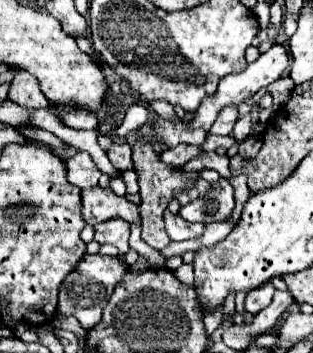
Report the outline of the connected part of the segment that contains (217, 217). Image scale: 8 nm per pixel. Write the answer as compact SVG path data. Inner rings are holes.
M220 179L212 187L206 197L192 201L190 205L180 209L180 215L186 221L200 221L200 223L214 223L214 221L228 221L234 211L234 189L228 179Z

